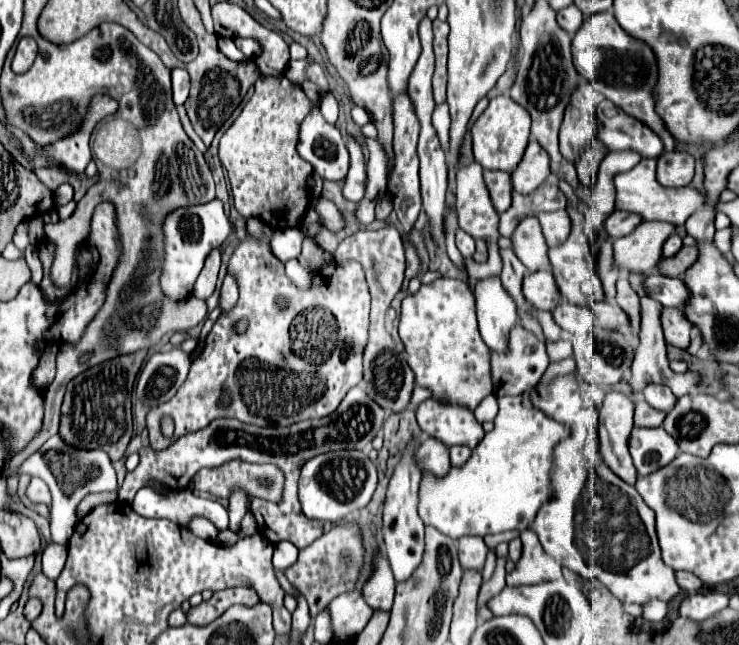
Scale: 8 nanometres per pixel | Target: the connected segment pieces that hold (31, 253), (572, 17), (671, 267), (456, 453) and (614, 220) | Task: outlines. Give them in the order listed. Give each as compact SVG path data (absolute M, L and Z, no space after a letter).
M29 245L29 247L25 249L25 261L27 261L29 269L31 269L31 283L39 285L39 283L41 283L41 275L43 275L43 267L41 267L41 261L39 261L39 257L37 257L35 245Z
M569 5L557 13L557 23L561 25L561 29L565 29L573 37L583 23L583 13L577 7Z
M683 247L677 255L661 259L657 263L657 271L669 277L679 277L695 263L695 259L697 259L697 247Z
M453 445L451 447L451 465L463 465L471 455L471 449L465 445Z
M615 210L605 219L604 228L612 239L616 239L619 238L619 235L625 237L627 233L631 233L639 223L641 223L641 219L637 215Z

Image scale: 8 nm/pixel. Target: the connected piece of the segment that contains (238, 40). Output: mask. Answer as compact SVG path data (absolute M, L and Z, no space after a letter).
M235 37L233 39L235 41L235 45L237 45L237 49L241 49L249 59L255 59L259 53L261 53L261 47L259 47L259 43L255 41L255 39L245 39L245 37Z

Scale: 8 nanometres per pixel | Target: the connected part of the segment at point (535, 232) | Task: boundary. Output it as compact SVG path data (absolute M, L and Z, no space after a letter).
M525 217L517 225L511 237L513 251L519 257L519 261L529 271L549 271L549 257L547 257L547 243L541 233L537 217Z

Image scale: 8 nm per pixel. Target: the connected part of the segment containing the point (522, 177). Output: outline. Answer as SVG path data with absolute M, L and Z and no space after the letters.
M529 141L525 155L517 169L511 173L511 185L517 193L531 193L537 189L549 175L549 155L537 141Z

